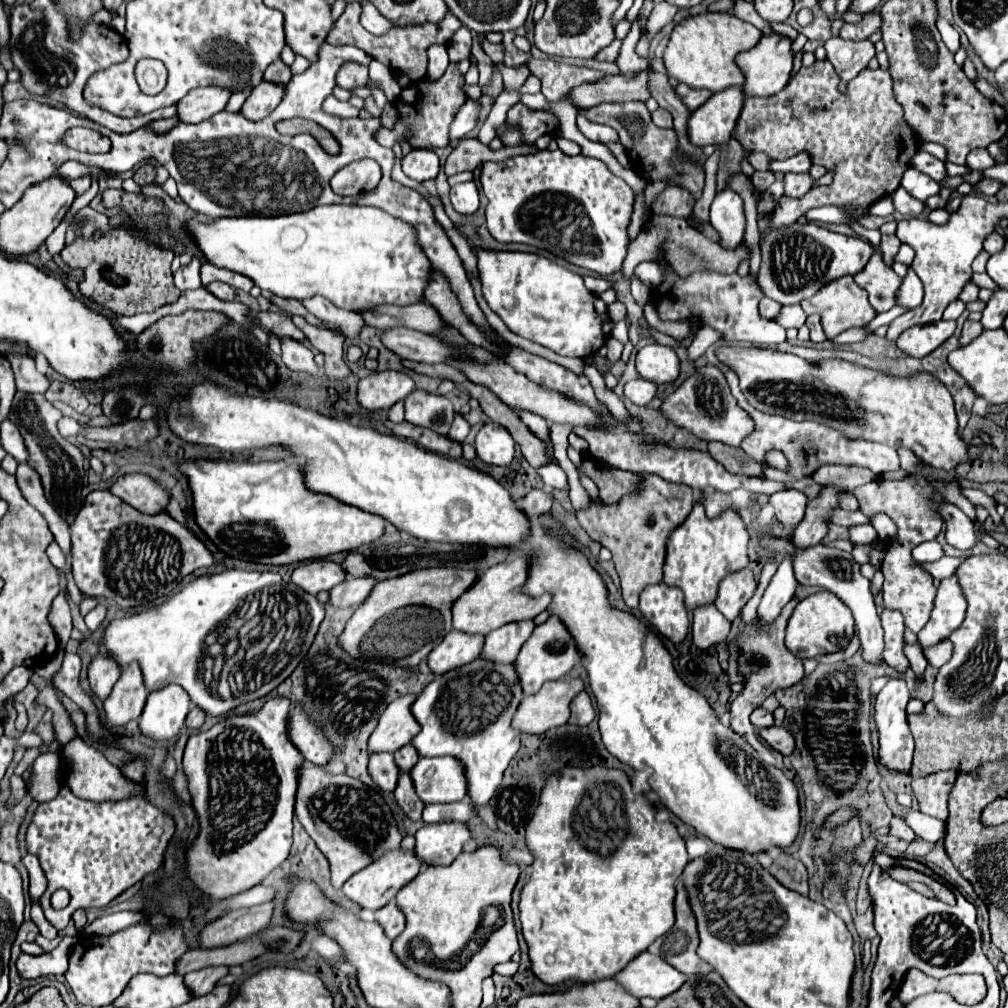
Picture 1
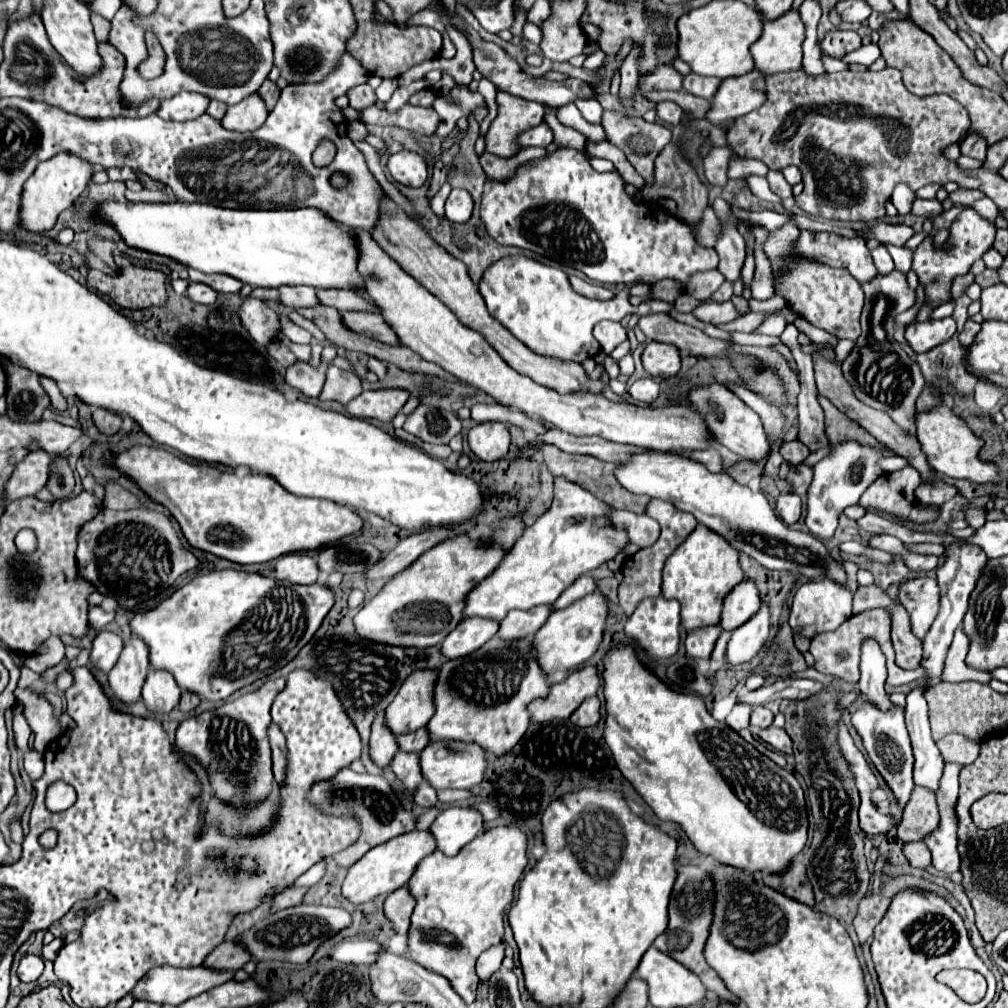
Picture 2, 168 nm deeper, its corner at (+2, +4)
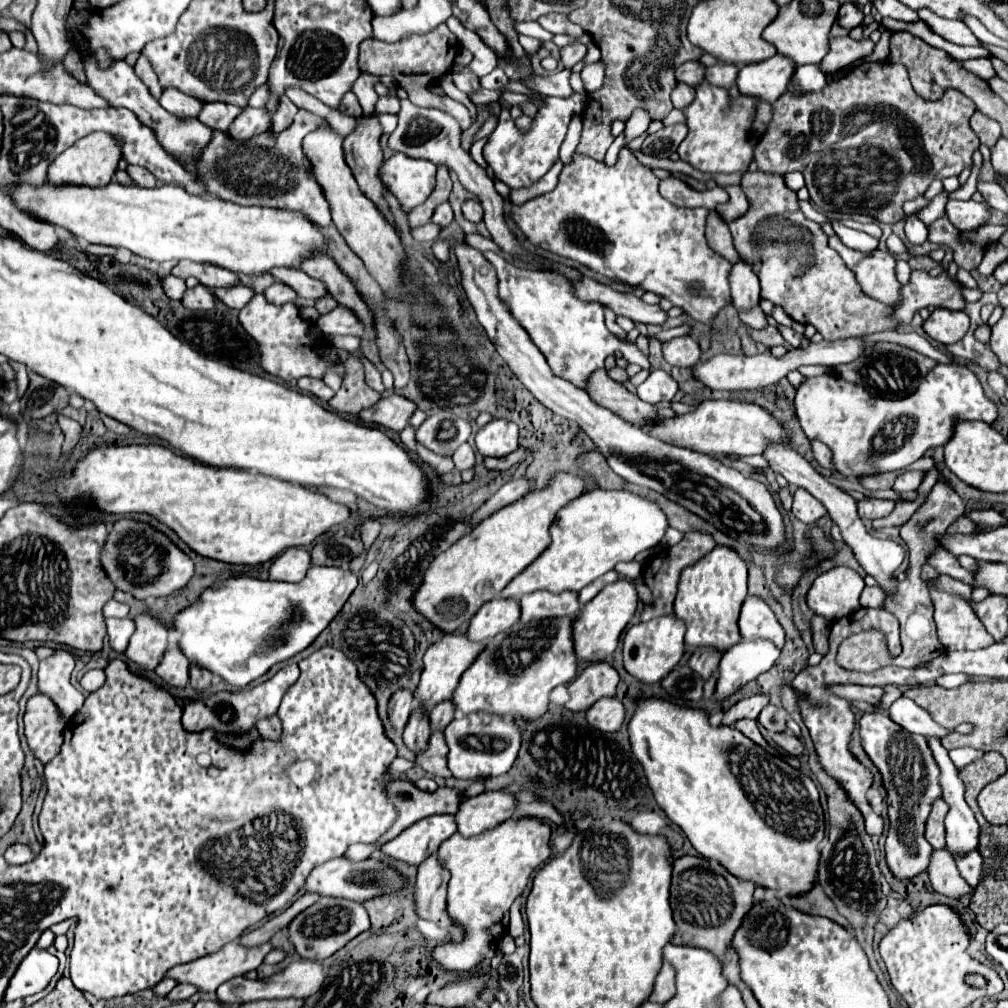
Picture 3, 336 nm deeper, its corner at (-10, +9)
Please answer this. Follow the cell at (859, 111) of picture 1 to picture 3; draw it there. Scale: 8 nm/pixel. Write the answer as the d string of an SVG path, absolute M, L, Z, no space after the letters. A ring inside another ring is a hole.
M862 62L856 68L852 68L850 72L846 72L840 80L826 84L824 90L816 92L816 94L806 94L806 96L794 96L792 88L782 96L782 100L776 100L774 104L774 118L766 130L766 134L762 136L760 144L754 148L754 158L758 164L758 170L766 170L772 174L788 174L792 170L798 170L804 174L806 178L806 186L810 190L810 200L812 204L816 204L822 210L832 210L832 212L858 212L858 214L870 214L874 216L878 222L884 224L896 224L898 220L902 220L906 214L902 212L902 204L906 200L912 200L916 196L922 196L926 192L926 188L930 186L932 180L944 180L948 176L958 176L966 166L972 166L972 156L980 145L980 140L972 128L970 128L970 116L976 110L976 106L972 104L972 100L968 100L962 92L948 88L944 92L944 96L940 100L924 100L920 98L908 78L908 72L902 64L892 64L892 62Z

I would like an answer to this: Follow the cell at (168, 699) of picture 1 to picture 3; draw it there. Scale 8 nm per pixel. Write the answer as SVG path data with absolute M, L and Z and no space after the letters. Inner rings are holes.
M174 646L174 648L168 648L164 652L164 656L162 656L162 660L160 660L160 664L156 666L154 672L164 682L168 682L172 686L186 686L186 682L188 682L188 666L190 666L188 658L180 652L178 646Z

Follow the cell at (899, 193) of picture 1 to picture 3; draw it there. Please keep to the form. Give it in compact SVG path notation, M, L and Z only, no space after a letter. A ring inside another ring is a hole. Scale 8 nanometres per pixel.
M950 200L946 204L946 214L958 230L974 230L988 224L990 208L988 204L974 202L974 200L966 200L966 202Z

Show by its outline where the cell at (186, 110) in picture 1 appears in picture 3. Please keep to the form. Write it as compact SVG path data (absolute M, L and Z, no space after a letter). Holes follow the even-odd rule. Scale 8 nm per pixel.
M164 88L160 96L160 104L164 110L168 110L174 116L198 116L200 108L204 106L200 100L192 96L184 96L172 88Z

